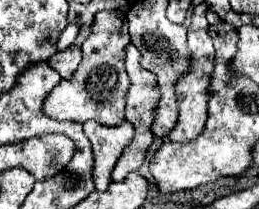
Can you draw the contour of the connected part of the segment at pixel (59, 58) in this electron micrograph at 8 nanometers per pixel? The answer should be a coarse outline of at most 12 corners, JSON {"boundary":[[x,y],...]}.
{"boundary":[[82,27],[68,49],[48,61],[62,79],[70,79],[80,65],[80,45],[88,37]]}

